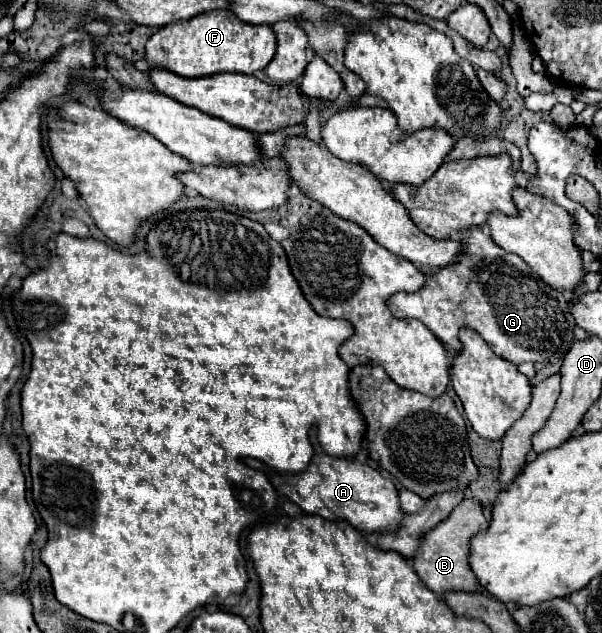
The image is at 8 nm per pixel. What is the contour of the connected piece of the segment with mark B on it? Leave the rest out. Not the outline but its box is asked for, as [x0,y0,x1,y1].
[412,499,488,597]

